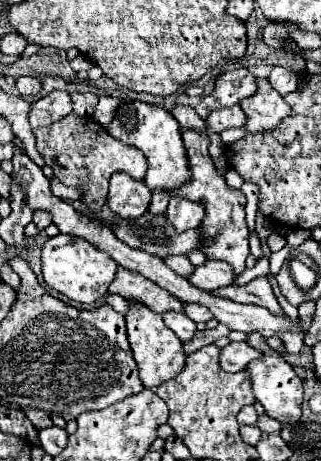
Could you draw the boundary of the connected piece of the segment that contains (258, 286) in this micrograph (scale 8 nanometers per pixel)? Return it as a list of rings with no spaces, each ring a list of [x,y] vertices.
[[[260,276],[244,286],[226,286],[226,288],[220,288],[220,290],[214,290],[210,292],[214,296],[222,296],[222,298],[230,298],[234,302],[240,302],[240,304],[258,304],[258,306],[264,306],[268,308],[272,314],[282,314],[282,308],[272,292],[272,286],[268,282],[266,276]]]

